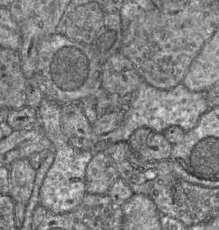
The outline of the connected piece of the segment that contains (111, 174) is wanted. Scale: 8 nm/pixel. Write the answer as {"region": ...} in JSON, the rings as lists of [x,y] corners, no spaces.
{"region":[[[104,151],[96,153],[85,170],[86,192],[105,195],[119,178],[112,158]]]}

